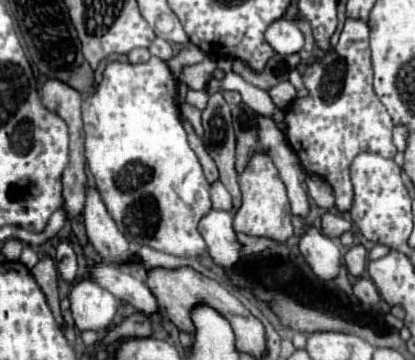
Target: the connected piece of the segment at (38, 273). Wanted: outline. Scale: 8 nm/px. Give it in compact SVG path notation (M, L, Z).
M45 255L45 257L31 269L31 275L35 277L35 281L37 281L37 285L41 287L43 295L47 297L47 303L49 303L49 307L51 307L51 313L53 313L55 321L61 325L61 323L63 323L63 317L61 317L61 311L59 311L59 275L53 259L51 259L49 255Z

